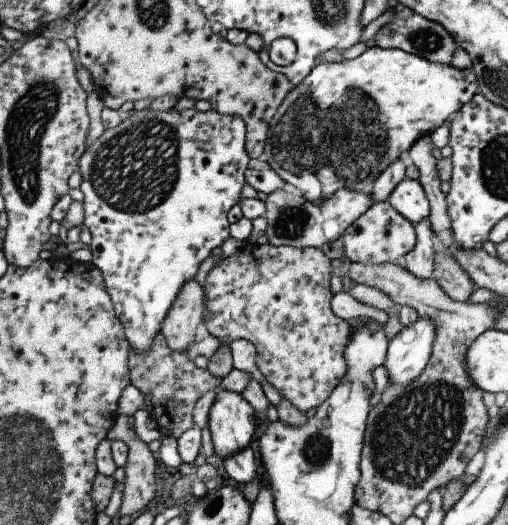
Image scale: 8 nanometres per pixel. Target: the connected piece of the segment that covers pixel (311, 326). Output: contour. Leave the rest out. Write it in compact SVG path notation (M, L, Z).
M245 241L235 254L209 270L202 288L206 333L227 346L233 340L247 340L254 347L261 377L303 413L310 408L317 409L347 372L344 349L349 337L348 321L337 318L330 310L329 280L334 272L330 260L319 248L297 249L268 243L253 246Z

